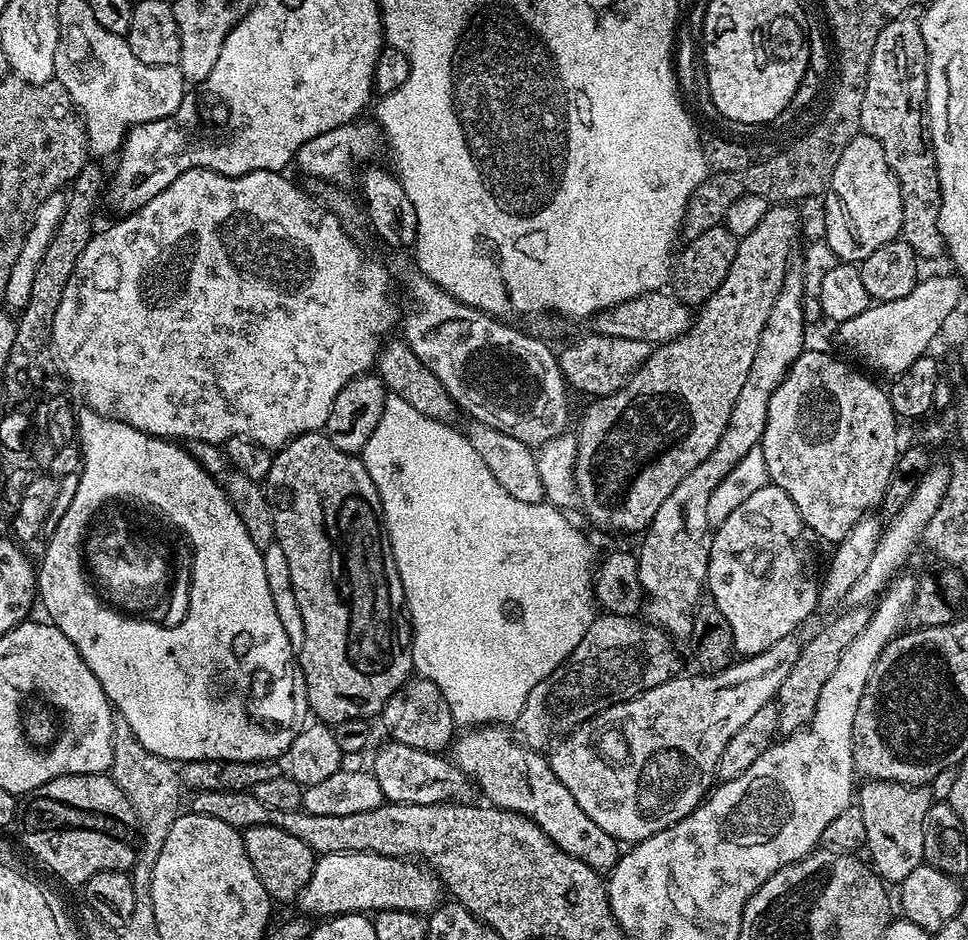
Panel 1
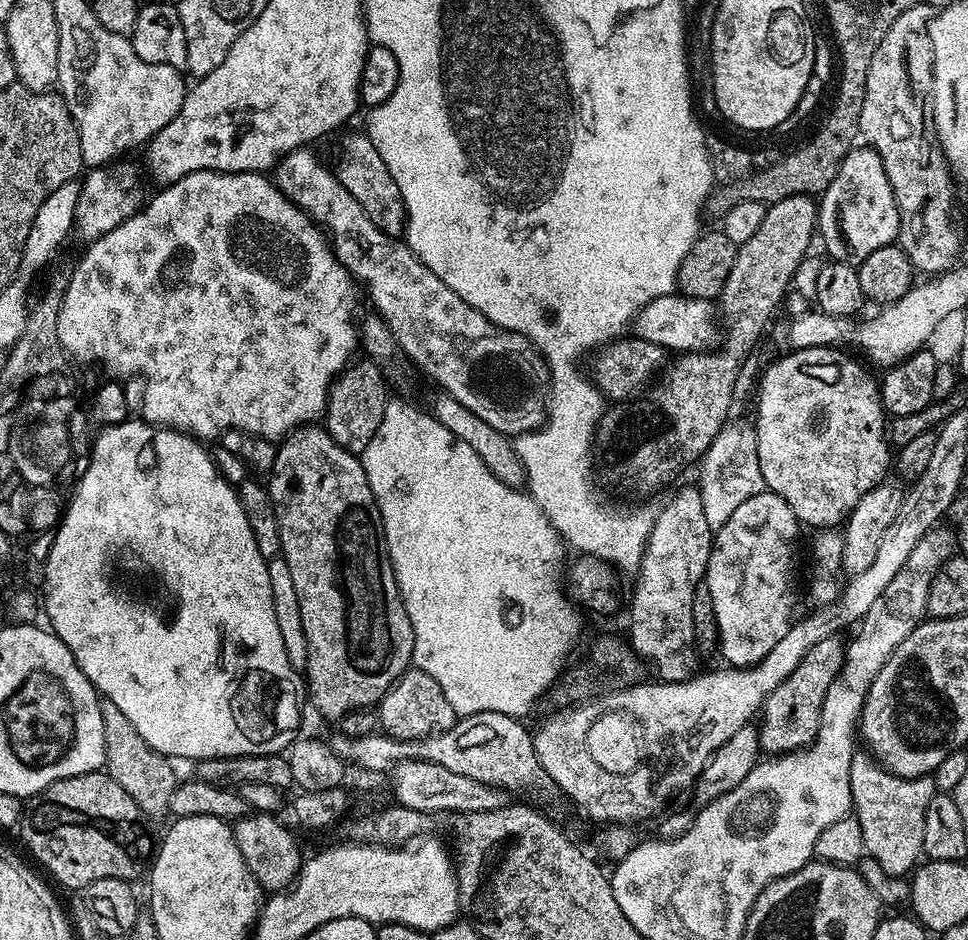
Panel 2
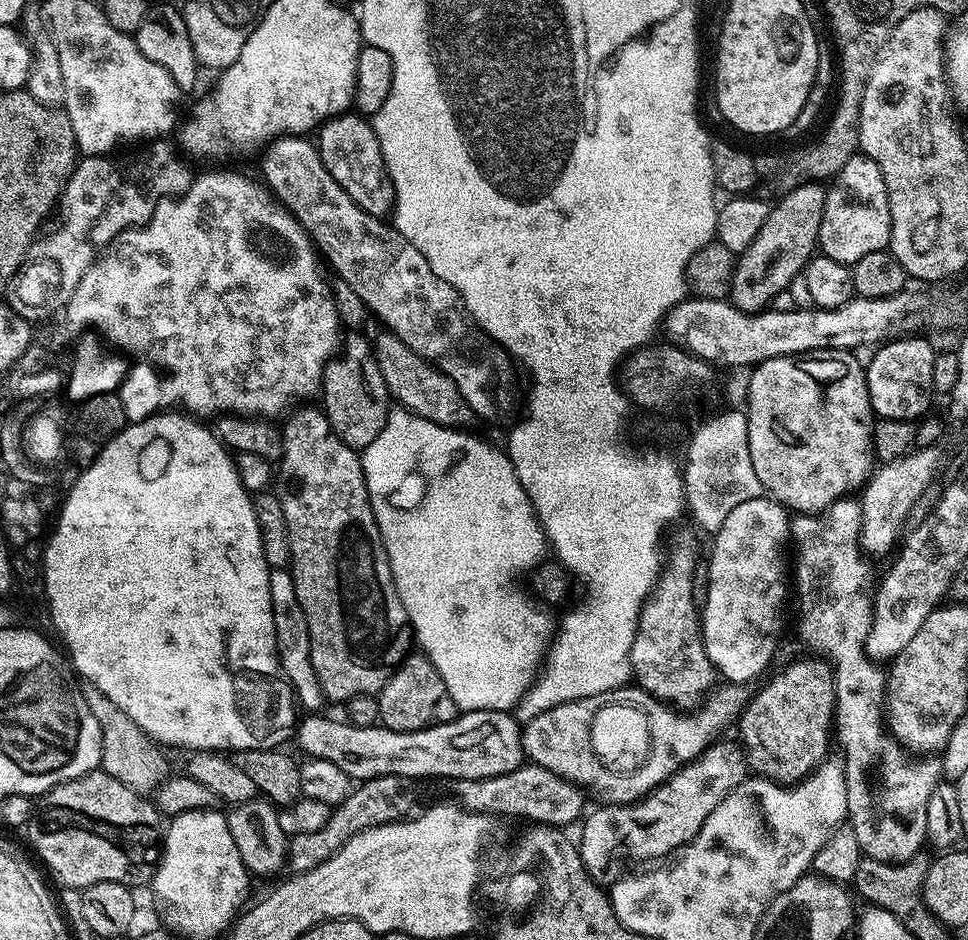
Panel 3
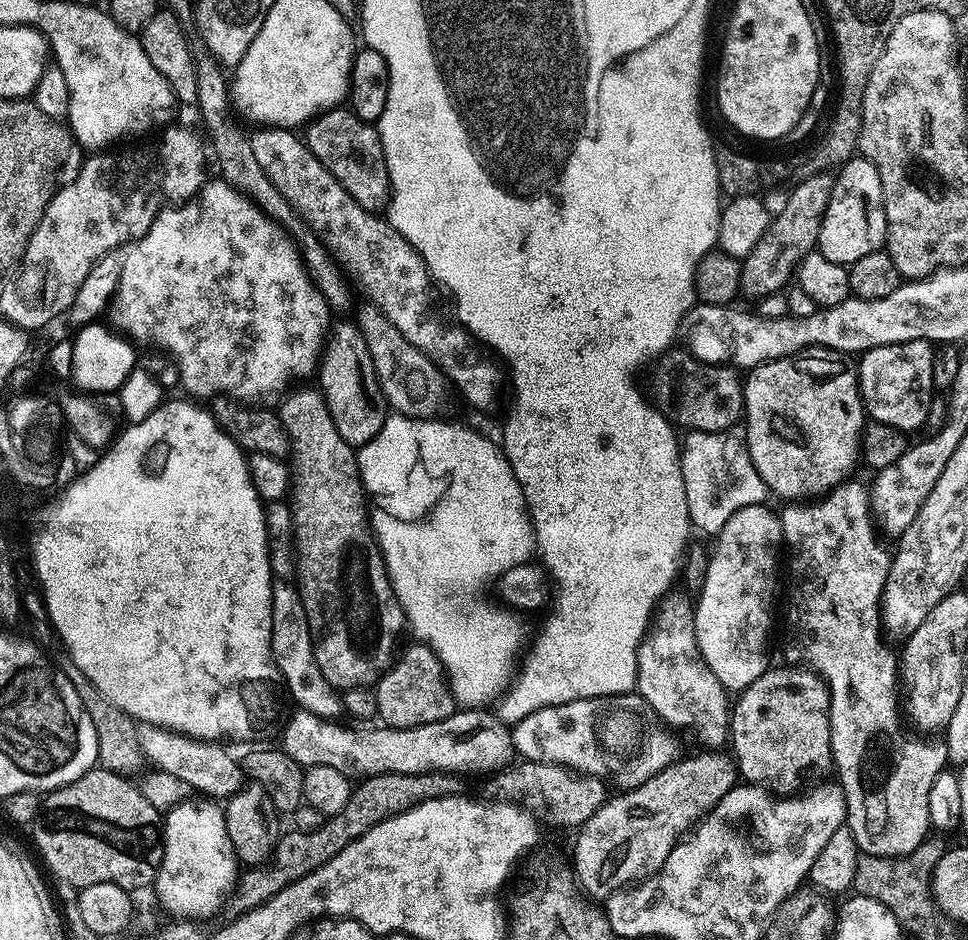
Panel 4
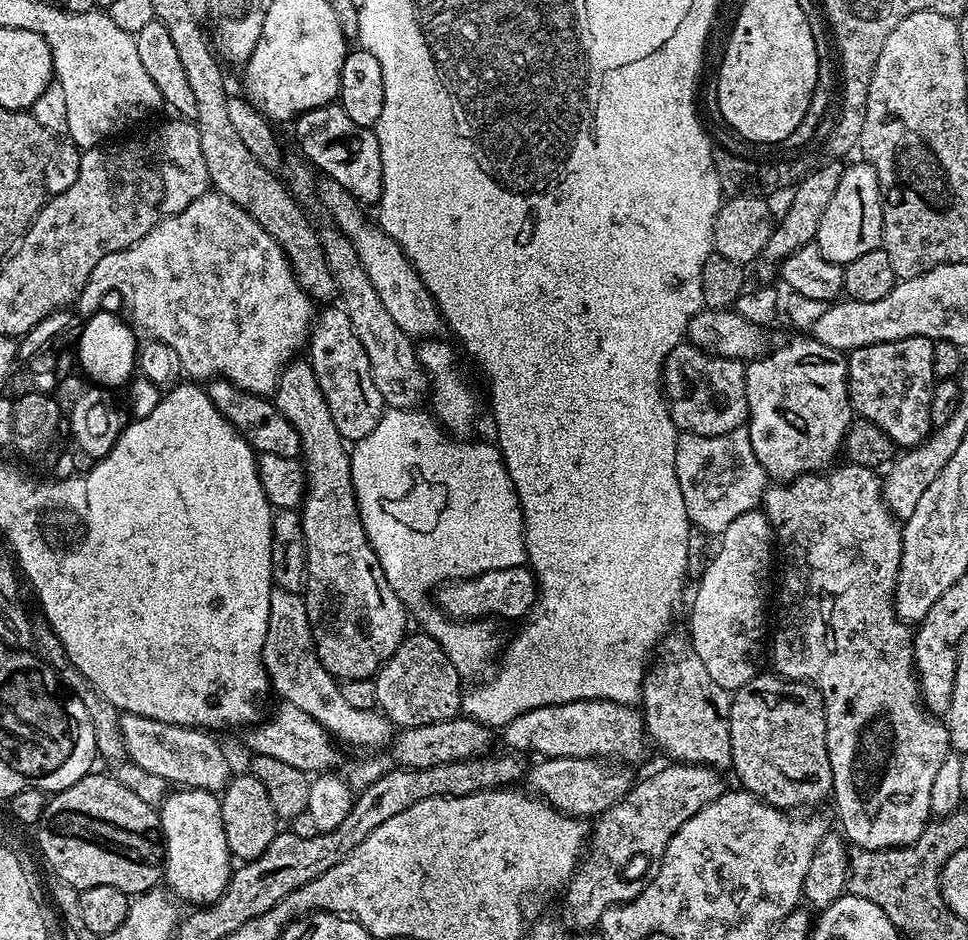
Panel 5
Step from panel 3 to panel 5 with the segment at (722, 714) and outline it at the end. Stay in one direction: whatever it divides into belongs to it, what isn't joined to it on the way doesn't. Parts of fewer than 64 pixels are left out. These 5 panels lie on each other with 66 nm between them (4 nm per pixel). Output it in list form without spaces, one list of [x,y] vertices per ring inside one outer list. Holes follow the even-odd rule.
[[[575,700],[565,704],[551,704],[523,712],[514,722],[503,729],[502,736],[509,749],[524,750],[529,748],[540,758],[557,756],[558,758],[616,758],[612,756],[640,756],[644,752],[644,744],[640,741],[640,732],[645,731],[644,718],[639,707],[630,704],[619,704],[613,700]]]

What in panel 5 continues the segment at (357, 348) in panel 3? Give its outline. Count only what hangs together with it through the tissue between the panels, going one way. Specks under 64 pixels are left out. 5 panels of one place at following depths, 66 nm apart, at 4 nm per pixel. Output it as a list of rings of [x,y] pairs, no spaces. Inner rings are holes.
[[[343,307],[325,308],[328,309],[321,316],[319,313],[315,317],[310,333],[310,363],[318,378],[322,398],[326,398],[326,406],[330,406],[330,418],[334,418],[334,426],[338,426],[338,434],[346,442],[359,442],[370,434],[370,430],[374,430],[374,426],[378,426],[386,405],[382,394],[378,394],[378,386],[374,386],[370,358],[366,358],[366,350],[362,350],[362,342],[358,342],[358,334],[354,334],[350,318]]]

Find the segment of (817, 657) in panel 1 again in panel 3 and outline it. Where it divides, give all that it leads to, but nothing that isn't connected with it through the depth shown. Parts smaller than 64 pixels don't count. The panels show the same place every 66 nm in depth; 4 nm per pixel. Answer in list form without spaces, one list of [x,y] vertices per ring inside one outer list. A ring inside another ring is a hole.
[[[815,659],[796,660],[769,684],[761,683],[756,697],[745,703],[738,717],[738,740],[748,754],[749,769],[757,777],[791,786],[811,774],[829,755],[828,731],[833,731],[836,710],[836,673],[827,659]]]

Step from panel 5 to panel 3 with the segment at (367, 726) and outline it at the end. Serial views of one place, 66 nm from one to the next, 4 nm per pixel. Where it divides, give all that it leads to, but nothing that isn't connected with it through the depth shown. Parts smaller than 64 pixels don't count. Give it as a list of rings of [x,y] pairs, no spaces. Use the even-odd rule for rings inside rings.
[[[274,568],[270,571],[270,606],[274,614],[276,653],[284,677],[292,684],[292,691],[301,709],[319,709],[316,707],[322,704],[322,693],[318,678],[314,674],[314,662],[310,658],[310,630],[306,626],[306,614],[302,614],[298,593],[294,591],[294,578],[288,568]]]

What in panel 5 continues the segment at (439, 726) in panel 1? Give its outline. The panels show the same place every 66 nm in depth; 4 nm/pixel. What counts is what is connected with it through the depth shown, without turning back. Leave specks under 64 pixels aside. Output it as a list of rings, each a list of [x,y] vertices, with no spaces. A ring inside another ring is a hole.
[[[423,630],[405,635],[404,641],[376,673],[378,708],[397,729],[430,726],[434,722],[446,722],[461,715],[460,698],[462,677],[454,662],[434,637]]]

